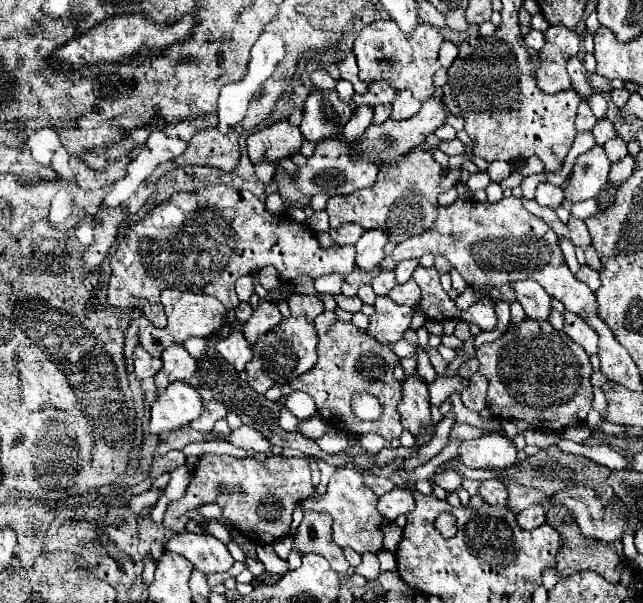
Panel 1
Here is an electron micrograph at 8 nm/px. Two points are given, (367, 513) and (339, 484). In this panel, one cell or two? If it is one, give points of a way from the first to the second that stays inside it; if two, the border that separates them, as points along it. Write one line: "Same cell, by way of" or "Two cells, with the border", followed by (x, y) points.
Same cell, by way of (356, 497)

